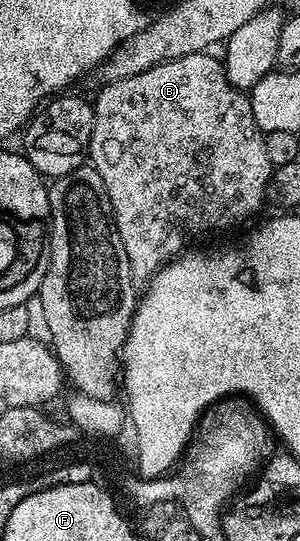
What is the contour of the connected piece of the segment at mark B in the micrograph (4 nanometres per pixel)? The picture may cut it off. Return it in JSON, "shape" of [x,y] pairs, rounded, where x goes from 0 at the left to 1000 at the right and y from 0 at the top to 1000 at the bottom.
{"shape":[[[680,96],[610,104],[603,109],[563,109],[490,126],[490,133],[347,153],[333,161],[340,166],[323,174],[323,189],[307,190],[310,242],[290,279],[290,299],[317,318],[330,318],[357,348],[357,362],[370,362],[370,384],[383,392],[397,444],[410,444],[410,458],[423,464],[423,488],[437,488],[437,510],[457,525],[493,523],[560,484],[593,475],[620,460],[617,445],[627,440],[643,440],[653,433],[697,433],[707,425],[763,425],[773,418],[823,409],[867,381],[887,379],[883,349],[917,312],[890,288],[887,246],[850,229],[827,172],[790,166],[763,153],[740,109],[707,107],[703,102],[710,100]]]}

